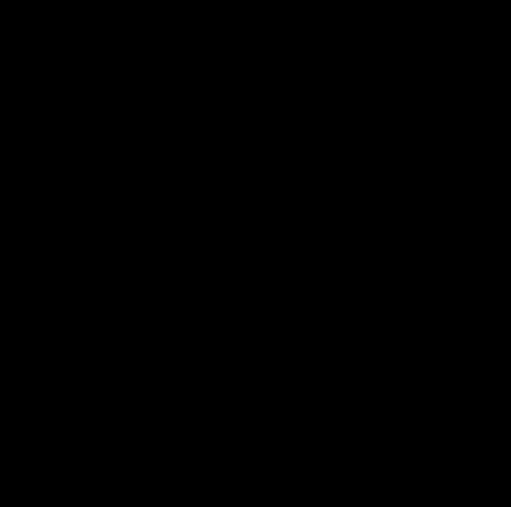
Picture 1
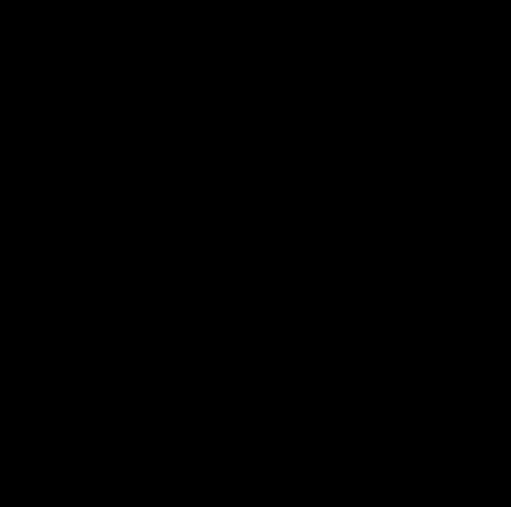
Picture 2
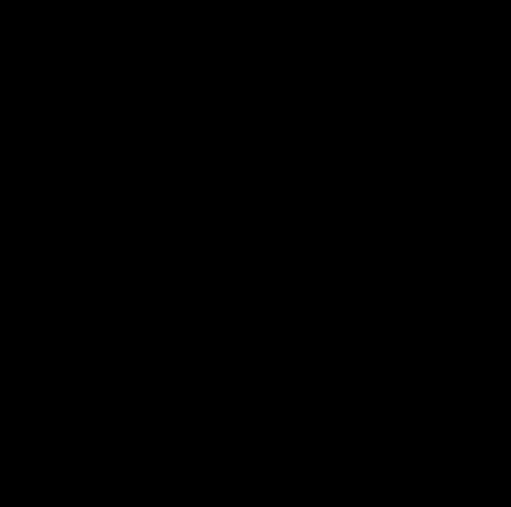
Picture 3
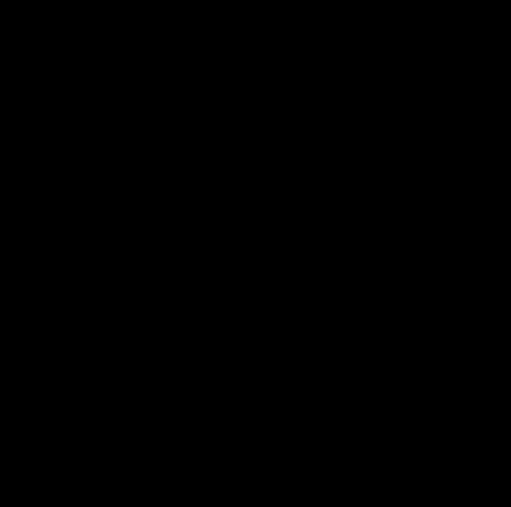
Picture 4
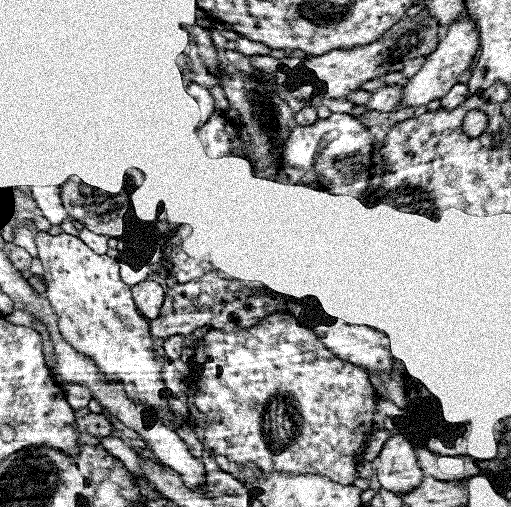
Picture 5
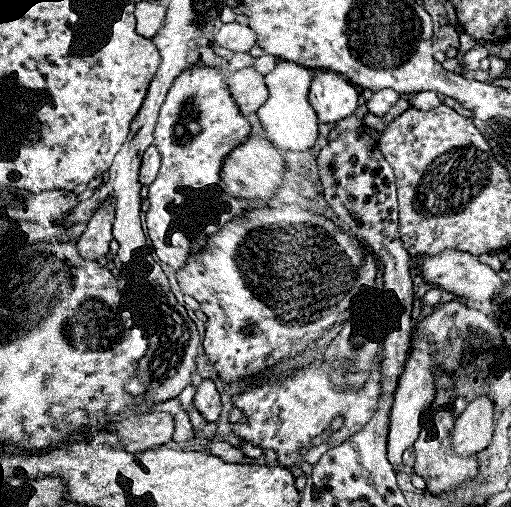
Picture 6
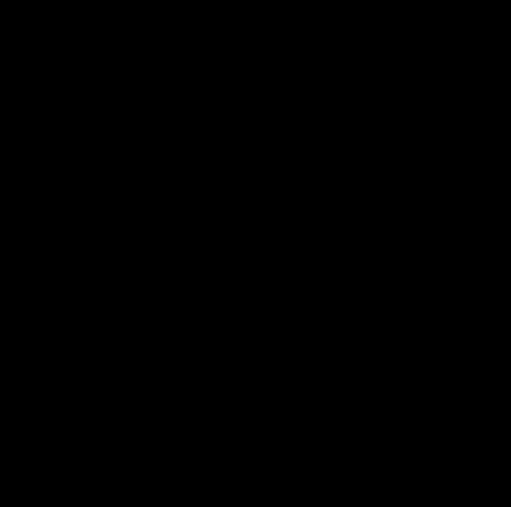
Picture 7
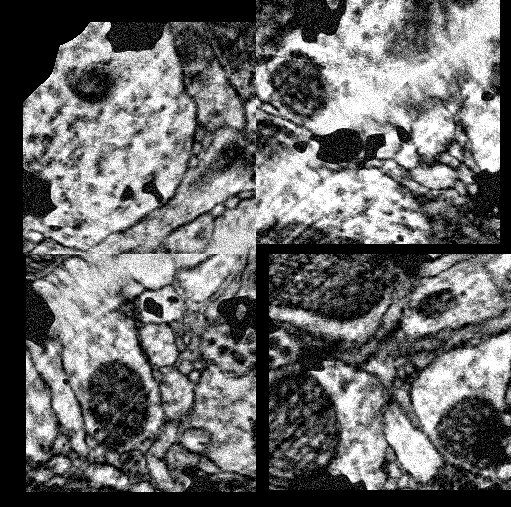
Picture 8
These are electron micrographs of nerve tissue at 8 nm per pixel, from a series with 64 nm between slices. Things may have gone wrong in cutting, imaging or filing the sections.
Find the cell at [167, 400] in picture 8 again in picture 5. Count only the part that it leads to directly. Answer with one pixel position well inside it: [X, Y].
[173, 347]

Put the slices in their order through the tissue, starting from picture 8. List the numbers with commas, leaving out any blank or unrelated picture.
8, 6, 5

